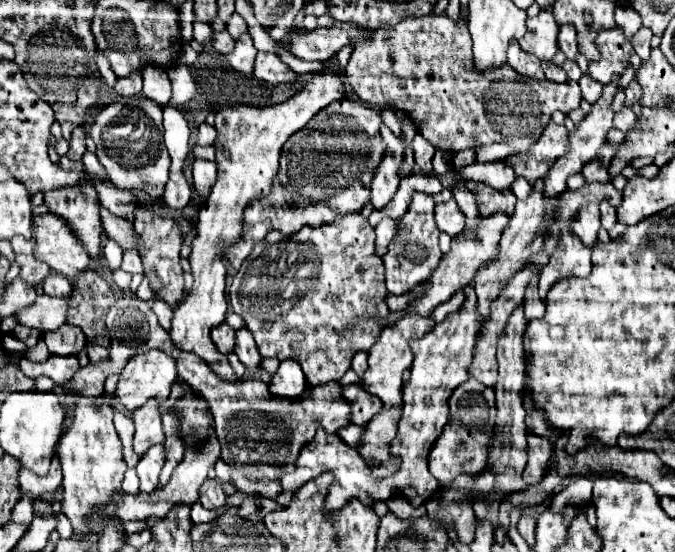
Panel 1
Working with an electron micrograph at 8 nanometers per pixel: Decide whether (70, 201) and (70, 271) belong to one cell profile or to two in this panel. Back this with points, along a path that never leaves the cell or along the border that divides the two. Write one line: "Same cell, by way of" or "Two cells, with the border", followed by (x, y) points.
Two cells, with the border (44, 210), (53, 212), (66, 219), (66, 222), (79, 236), (91, 259)

